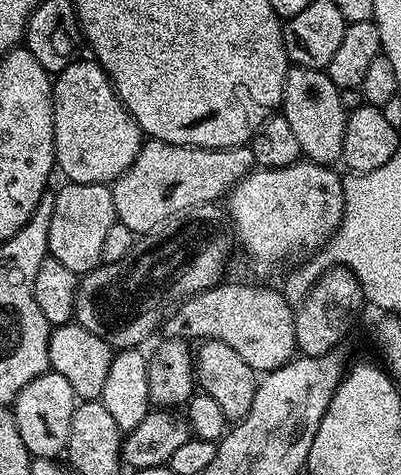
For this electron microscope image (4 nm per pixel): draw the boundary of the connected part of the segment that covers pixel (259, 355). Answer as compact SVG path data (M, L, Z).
M221 283L212 289L195 293L175 308L163 322L162 332L164 331L165 338L200 337L199 339L221 341L226 343L226 347L234 347L240 358L260 375L282 367L297 356L294 306L284 298L279 288L259 289L256 285Z

